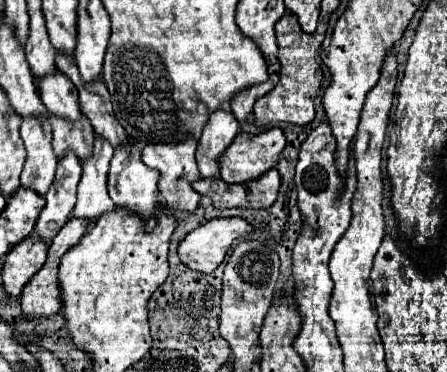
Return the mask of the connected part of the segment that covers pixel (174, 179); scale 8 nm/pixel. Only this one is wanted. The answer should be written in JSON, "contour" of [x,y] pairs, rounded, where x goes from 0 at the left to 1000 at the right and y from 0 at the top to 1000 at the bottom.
{"contour":[[[407,371],[407,382],[389,382],[389,387],[385,382],[336,387],[336,392],[322,392],[322,403],[318,403],[318,435],[331,452],[345,452],[345,457],[358,462],[353,511],[362,522],[367,548],[380,565],[421,565],[421,570],[430,570],[430,565],[443,559],[447,527],[430,505],[430,489],[438,489],[447,478],[434,414],[438,414],[438,382],[434,382],[434,371]]]}

